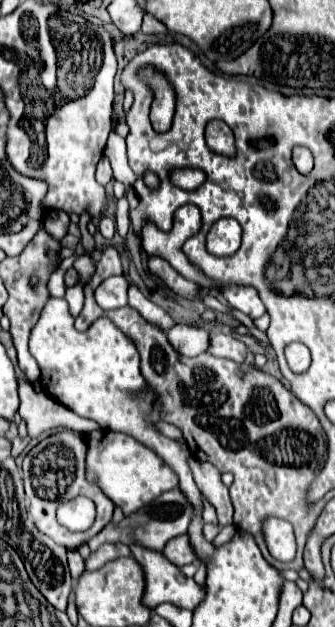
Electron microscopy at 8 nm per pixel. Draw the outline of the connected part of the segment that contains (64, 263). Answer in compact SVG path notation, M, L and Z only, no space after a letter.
M74 254L68 258L65 258L60 262L57 269L51 275L48 281L48 290L51 297L63 298L66 292L66 287L64 284L64 274L65 272L73 266L77 255Z

